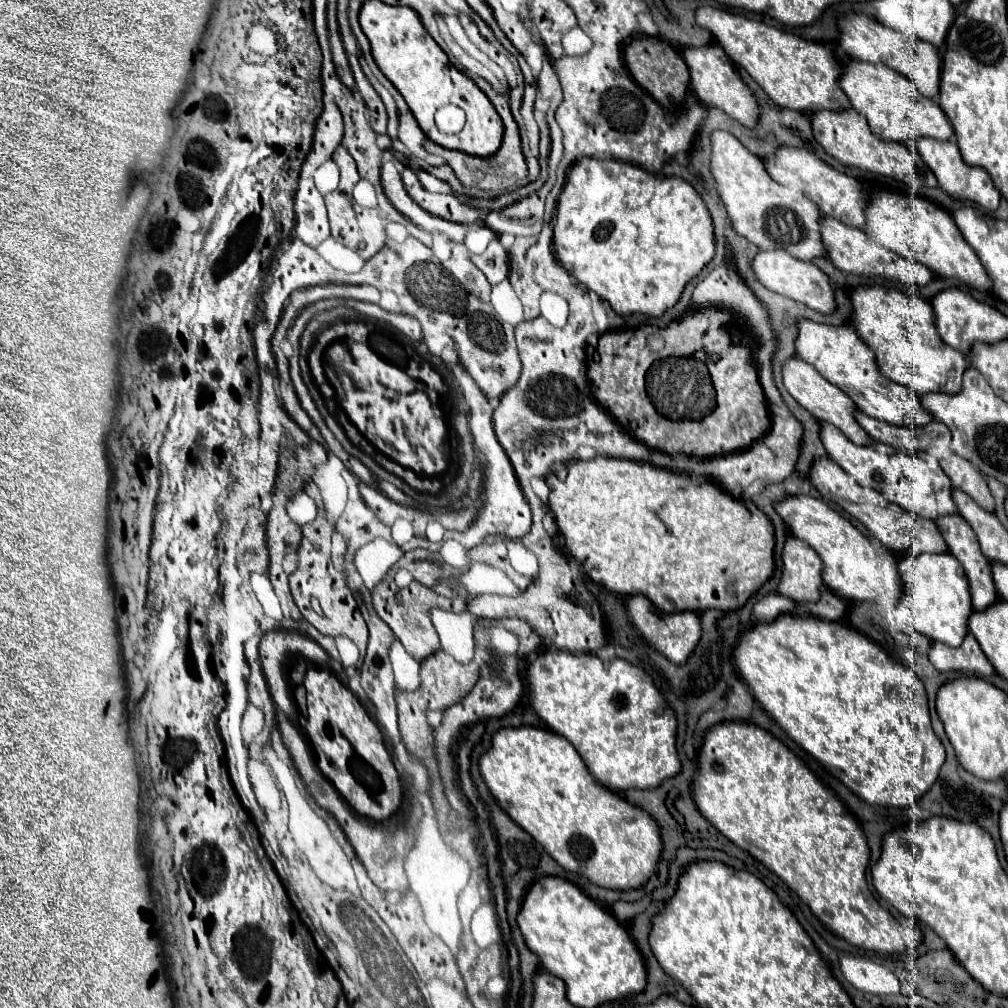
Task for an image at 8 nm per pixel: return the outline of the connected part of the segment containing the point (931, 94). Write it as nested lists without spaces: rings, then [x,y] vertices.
[[[850,14],[840,20],[840,46],[850,54],[850,58],[872,62],[872,64],[882,64],[904,74],[922,96],[936,100],[942,62],[940,62],[940,52],[932,48],[932,44],[916,40],[908,34],[896,32],[864,14]]]

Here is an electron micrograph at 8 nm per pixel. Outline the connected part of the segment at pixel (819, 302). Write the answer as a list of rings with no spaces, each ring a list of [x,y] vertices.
[[[776,248],[776,250],[760,252],[754,258],[752,266],[754,266],[754,272],[756,272],[758,280],[766,288],[770,288],[770,290],[774,290],[774,292],[778,292],[786,298],[792,298],[796,302],[802,302],[808,308],[818,310],[822,314],[832,314],[836,310],[836,300],[834,300],[834,290],[830,286],[830,278],[818,266],[814,266],[812,262],[798,260],[798,258],[790,256],[786,250]]]

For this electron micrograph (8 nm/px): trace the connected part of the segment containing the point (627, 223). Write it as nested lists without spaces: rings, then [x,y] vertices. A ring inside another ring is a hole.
[[[582,158],[580,162],[576,162],[570,172],[568,172],[568,180],[566,186],[558,198],[558,210],[556,210],[556,224],[554,224],[554,252],[558,256],[558,260],[562,264],[566,264],[568,268],[572,268],[572,274],[576,276],[576,280],[580,284],[584,284],[588,290],[596,292],[600,298],[608,300],[610,306],[618,312],[618,314],[634,314],[634,312],[642,312],[648,316],[660,316],[664,314],[670,306],[676,304],[676,300],[680,298],[684,286],[702,272],[702,268],[706,266],[706,262],[712,260],[714,256],[714,228],[712,228],[712,218],[710,212],[704,204],[704,200],[700,198],[700,194],[684,180],[678,176],[660,176],[660,174],[652,174],[640,166],[628,164],[628,162],[620,162],[620,160],[596,160],[596,158]]]

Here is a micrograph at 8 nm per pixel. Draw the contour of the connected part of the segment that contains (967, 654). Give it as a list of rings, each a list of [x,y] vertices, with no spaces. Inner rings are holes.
[[[968,632],[964,642],[958,648],[944,646],[940,642],[932,644],[930,662],[936,670],[958,670],[958,672],[974,672],[978,676],[992,676],[994,666],[988,662],[984,652],[980,650],[976,638]]]

